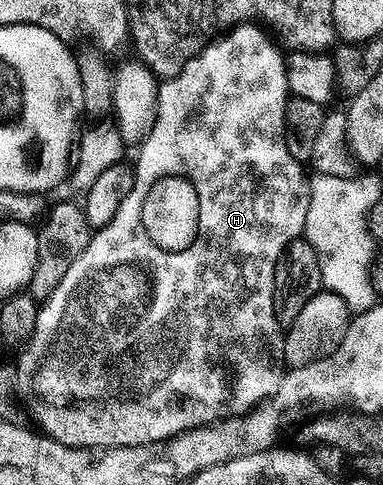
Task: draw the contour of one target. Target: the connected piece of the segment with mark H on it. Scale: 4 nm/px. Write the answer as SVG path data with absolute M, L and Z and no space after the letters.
M243 24L235 26L233 30L217 37L210 45L205 46L196 57L188 60L184 68L176 76L165 79L158 88L158 111L154 127L150 129L150 135L140 143L142 150L138 154L138 162L134 166L134 183L132 192L124 199L124 204L120 204L120 212L112 216L112 220L103 230L97 231L91 237L88 248L80 252L80 256L72 263L72 268L68 268L64 280L56 284L56 292L41 303L38 308L38 319L36 320L36 332L32 332L30 341L26 343L22 354L16 358L18 367L18 377L23 383L30 385L30 390L43 402L46 407L42 410L38 422L43 426L49 437L56 439L60 444L65 446L84 446L87 448L105 448L107 446L143 446L153 442L165 442L167 438L175 438L177 434L183 434L185 430L195 430L201 426L208 426L222 421L223 418L236 418L239 414L246 414L253 410L259 402L266 401L276 392L276 388L282 382L284 373L284 363L282 360L282 339L284 337L284 327L276 320L274 311L274 273L278 267L278 259L282 257L282 251L294 238L303 237L306 229L306 217L308 216L308 200L310 199L310 184L308 174L305 174L303 163L296 161L292 152L288 152L286 147L286 125L284 124L284 108L288 91L286 89L286 60L283 51L276 45L275 39L261 25Z

